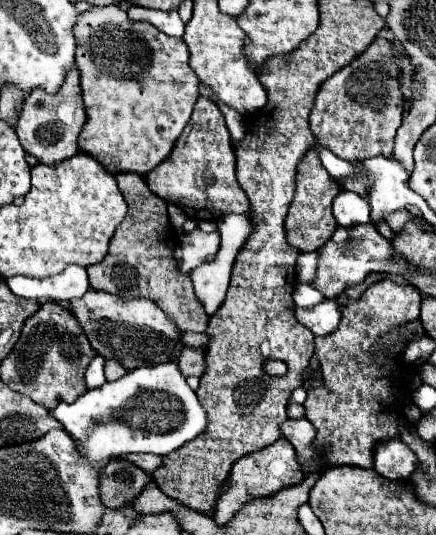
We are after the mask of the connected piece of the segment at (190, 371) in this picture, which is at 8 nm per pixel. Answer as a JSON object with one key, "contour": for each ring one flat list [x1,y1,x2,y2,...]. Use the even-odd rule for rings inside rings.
{"contour":[[184,347,182,353,180,353,180,357,178,357,178,367,180,367,180,373,184,377,190,377,190,375,200,377,204,373,204,367,206,367,206,363,204,363,204,351]]}

